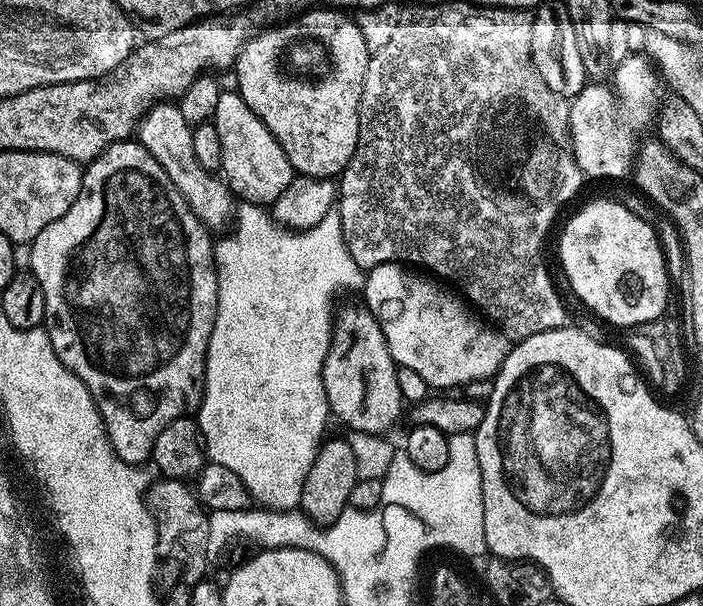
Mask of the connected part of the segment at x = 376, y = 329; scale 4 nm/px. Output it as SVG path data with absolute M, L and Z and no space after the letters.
M363 303L348 304L337 311L332 326L332 341L324 359L324 389L328 406L333 417L336 416L353 432L369 432L371 435L388 434L400 416L400 407L406 401L398 388L397 363L392 359L382 326L374 318L372 311Z

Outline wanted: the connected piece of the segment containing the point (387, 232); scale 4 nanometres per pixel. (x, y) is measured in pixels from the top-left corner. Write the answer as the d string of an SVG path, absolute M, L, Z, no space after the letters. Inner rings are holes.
M428 4L416 17L406 18L398 26L398 31L391 36L390 42L387 46L382 46L382 50L371 53L368 58L368 69L366 70L366 78L364 79L364 85L362 86L362 98L360 99L360 129L358 130L358 146L354 150L354 154L350 158L350 162L344 167L342 175L338 180L338 207L340 209L340 221L342 222L342 234L344 235L344 241L346 246L350 250L350 258L354 258L354 262L358 262L358 266L365 270L371 270L374 266L379 264L394 264L401 263L405 266L419 266L421 269L427 270L433 277L439 278L444 282L451 282L459 291L466 297L467 303L471 305L473 309L479 310L499 331L503 332L508 337L509 341L519 342L530 338L534 334L542 334L546 330L554 330L555 328L569 327L570 320L568 320L568 312L564 309L564 304L560 301L560 296L556 293L556 288L552 285L552 276L548 273L548 268L544 265L544 239L548 236L548 231L552 228L552 219L556 216L556 211L575 194L580 188L580 183L586 180L583 172L581 172L578 162L574 158L574 150L572 149L572 135L568 129L568 123L570 122L570 114L566 114L569 101L565 97L554 94L554 90L550 90L550 86L546 86L546 82L542 82L542 74L538 74L538 70L534 66L534 58L532 57L532 12L528 10L521 10L518 8L498 8L495 6L489 6L489 8L475 8L472 4ZM528 112L562 112L562 114L546 114L542 120L542 128L538 130L538 122L536 122L536 128L532 130L530 128L530 116L526 116ZM526 134L530 134L530 156L528 156L528 162L526 166L522 168L522 180L518 180L516 186L500 186L502 178L498 176L500 172L500 164L502 160L506 160L506 150L510 150L510 158L512 162L516 160L516 148L520 152L520 156L526 156Z

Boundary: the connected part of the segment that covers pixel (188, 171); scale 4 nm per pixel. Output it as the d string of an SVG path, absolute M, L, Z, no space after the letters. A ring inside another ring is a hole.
M158 102L147 112L140 122L138 129L138 143L166 170L170 182L178 190L182 200L188 203L188 208L195 214L197 221L205 229L227 229L234 220L234 197L228 185L219 175L208 172L198 162L194 154L193 125L182 118L182 110L172 102ZM228 224L228 225L227 225Z

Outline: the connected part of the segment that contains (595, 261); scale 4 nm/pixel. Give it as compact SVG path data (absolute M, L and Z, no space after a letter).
M592 200L589 204L584 204L568 221L564 224L564 233L560 236L560 264L564 267L564 276L568 279L568 284L572 287L572 292L589 308L592 312L597 312L604 320L609 320L612 324L621 324L622 327L631 329L640 323L650 323L659 321L664 312L664 307L668 304L668 268L664 265L664 252L660 249L660 240L656 237L656 232L639 216L636 212L631 212L624 204L619 204L616 200Z

